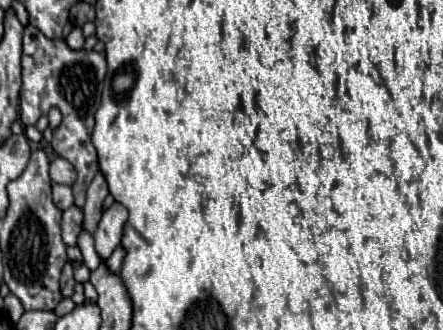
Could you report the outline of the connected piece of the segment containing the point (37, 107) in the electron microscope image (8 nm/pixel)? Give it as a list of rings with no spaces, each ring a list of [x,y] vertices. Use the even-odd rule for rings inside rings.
[[[24,28],[24,54],[22,54],[22,90],[20,90],[20,120],[27,126],[35,125],[39,117],[48,114],[50,108],[58,108],[62,112],[62,124],[54,132],[54,152],[68,162],[78,172],[78,180],[72,186],[76,206],[84,206],[84,192],[90,186],[94,174],[98,172],[98,156],[92,146],[92,128],[94,114],[100,106],[100,92],[106,76],[106,60],[102,54],[94,50],[72,50],[66,40],[56,38],[48,40],[38,28]],[[42,62],[42,66],[36,66]]]

